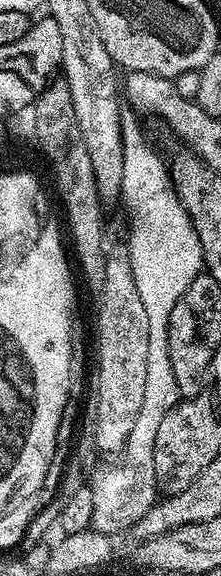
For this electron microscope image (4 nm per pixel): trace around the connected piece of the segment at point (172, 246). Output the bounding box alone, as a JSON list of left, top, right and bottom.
[89,116,204,537]

